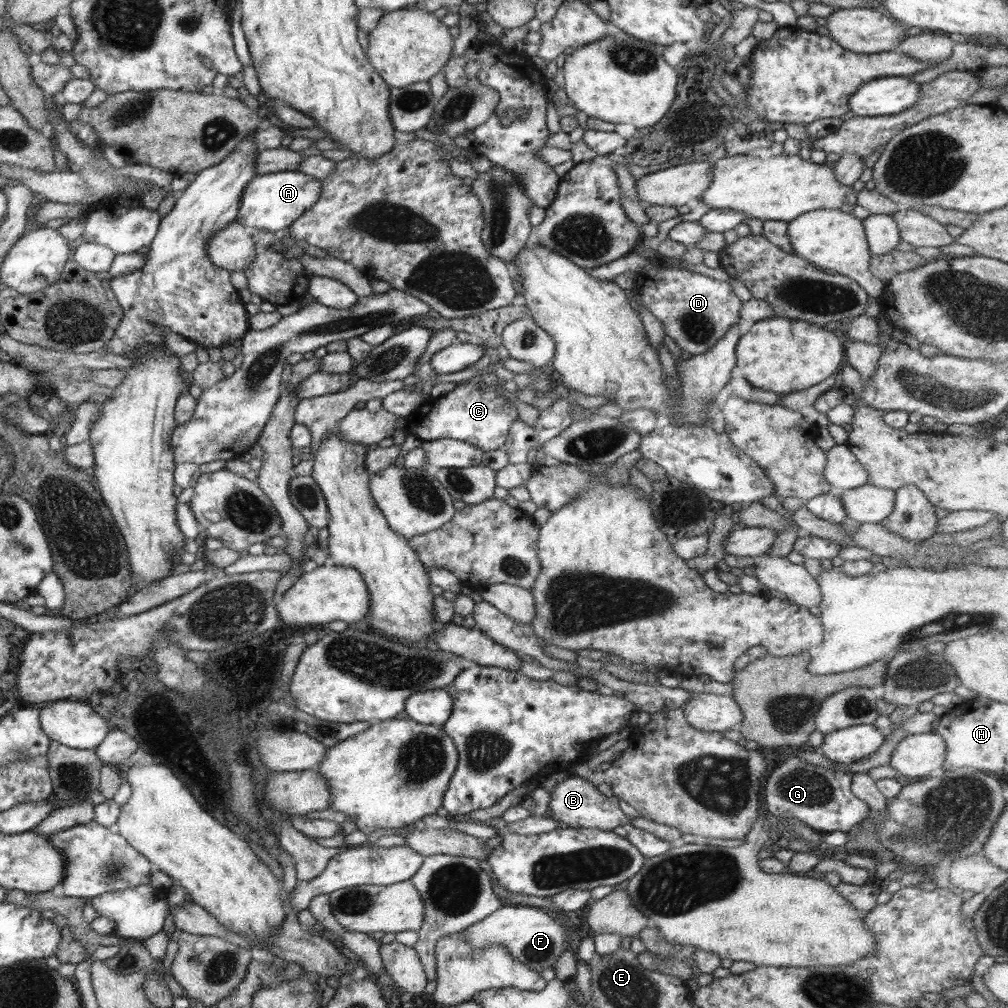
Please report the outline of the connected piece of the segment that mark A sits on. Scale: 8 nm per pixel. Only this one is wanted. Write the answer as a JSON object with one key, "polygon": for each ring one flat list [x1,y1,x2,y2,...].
{"polygon":[[299,171,276,172,256,176,243,194,243,202,236,222,244,227,276,233,296,222,306,210,310,210,320,198,322,181]]}

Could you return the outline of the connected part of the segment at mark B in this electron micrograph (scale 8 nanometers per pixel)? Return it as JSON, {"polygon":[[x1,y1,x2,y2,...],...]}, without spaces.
{"polygon":[[570,773,566,779,552,790,549,812,545,816,564,822,568,828,589,828,610,832,620,825,629,827,631,818,620,809,618,801,619,798,614,795,606,797,606,795,600,793,597,787,587,779]]}

